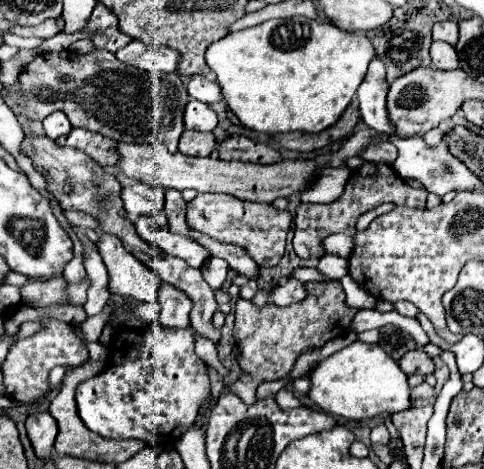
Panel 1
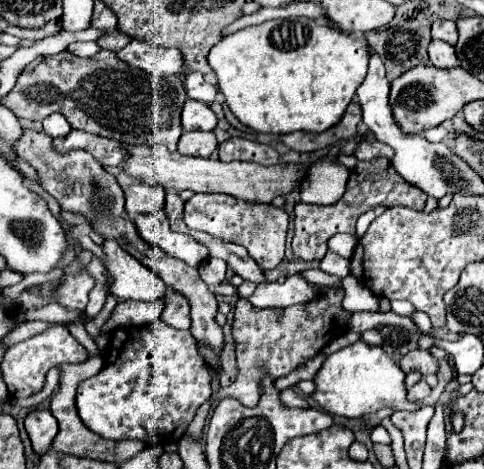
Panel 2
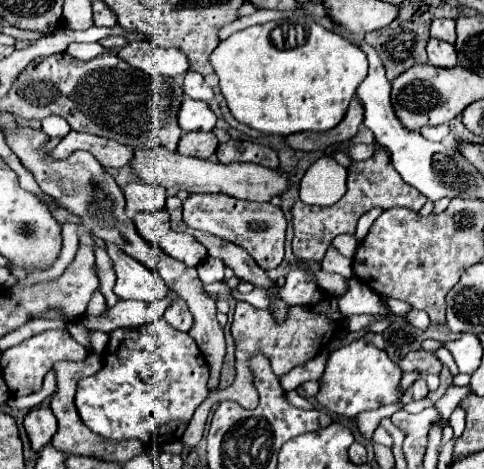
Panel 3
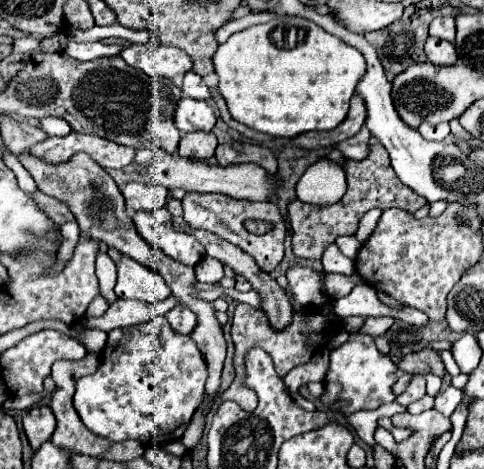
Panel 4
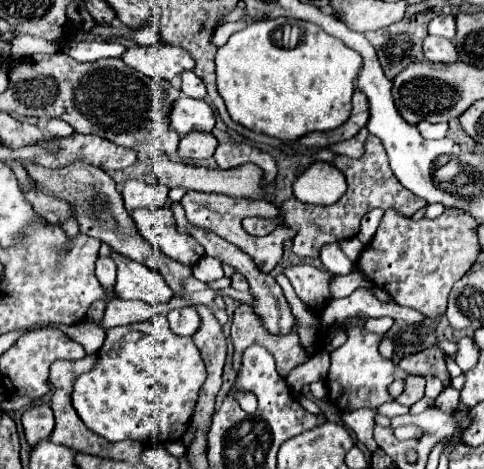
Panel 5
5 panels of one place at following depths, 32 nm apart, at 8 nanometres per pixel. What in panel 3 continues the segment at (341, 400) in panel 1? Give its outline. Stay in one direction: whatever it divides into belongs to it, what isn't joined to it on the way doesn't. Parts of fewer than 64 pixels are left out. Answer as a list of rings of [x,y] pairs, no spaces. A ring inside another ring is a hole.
[[[358,338],[356,342],[342,346],[340,350],[332,352],[328,356],[324,374],[320,376],[320,392],[316,394],[316,400],[322,408],[326,408],[332,414],[340,414],[346,418],[356,418],[360,412],[376,410],[386,404],[400,404],[407,412],[418,413],[434,406],[429,398],[409,404],[402,404],[404,392],[400,390],[402,370],[388,358],[384,350],[378,350],[376,346],[368,344],[364,338]]]

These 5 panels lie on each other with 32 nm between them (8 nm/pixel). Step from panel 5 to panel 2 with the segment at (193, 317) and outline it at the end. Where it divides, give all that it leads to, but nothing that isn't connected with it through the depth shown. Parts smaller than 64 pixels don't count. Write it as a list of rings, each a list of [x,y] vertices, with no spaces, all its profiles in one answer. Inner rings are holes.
[[[166,288],[162,302],[164,302],[164,310],[162,310],[160,320],[172,328],[188,330],[190,328],[190,302],[174,288]]]

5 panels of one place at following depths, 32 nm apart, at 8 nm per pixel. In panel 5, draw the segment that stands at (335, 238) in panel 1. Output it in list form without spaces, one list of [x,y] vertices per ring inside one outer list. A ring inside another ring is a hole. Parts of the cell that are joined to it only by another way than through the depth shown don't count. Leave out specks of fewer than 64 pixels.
[[[354,236],[354,238],[342,238],[342,240],[338,240],[338,244],[340,244],[342,252],[344,252],[352,262],[358,260],[358,256],[360,256],[360,248],[364,248],[364,244],[362,244],[356,236]]]

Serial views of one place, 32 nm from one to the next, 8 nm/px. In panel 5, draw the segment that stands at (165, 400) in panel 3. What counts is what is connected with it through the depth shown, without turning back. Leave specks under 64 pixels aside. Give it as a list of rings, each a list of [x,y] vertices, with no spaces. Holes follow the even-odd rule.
[[[154,316],[148,322],[106,330],[96,368],[74,382],[72,404],[94,434],[110,442],[130,438],[156,446],[184,436],[204,378],[206,366],[192,340],[174,334],[166,316]]]

